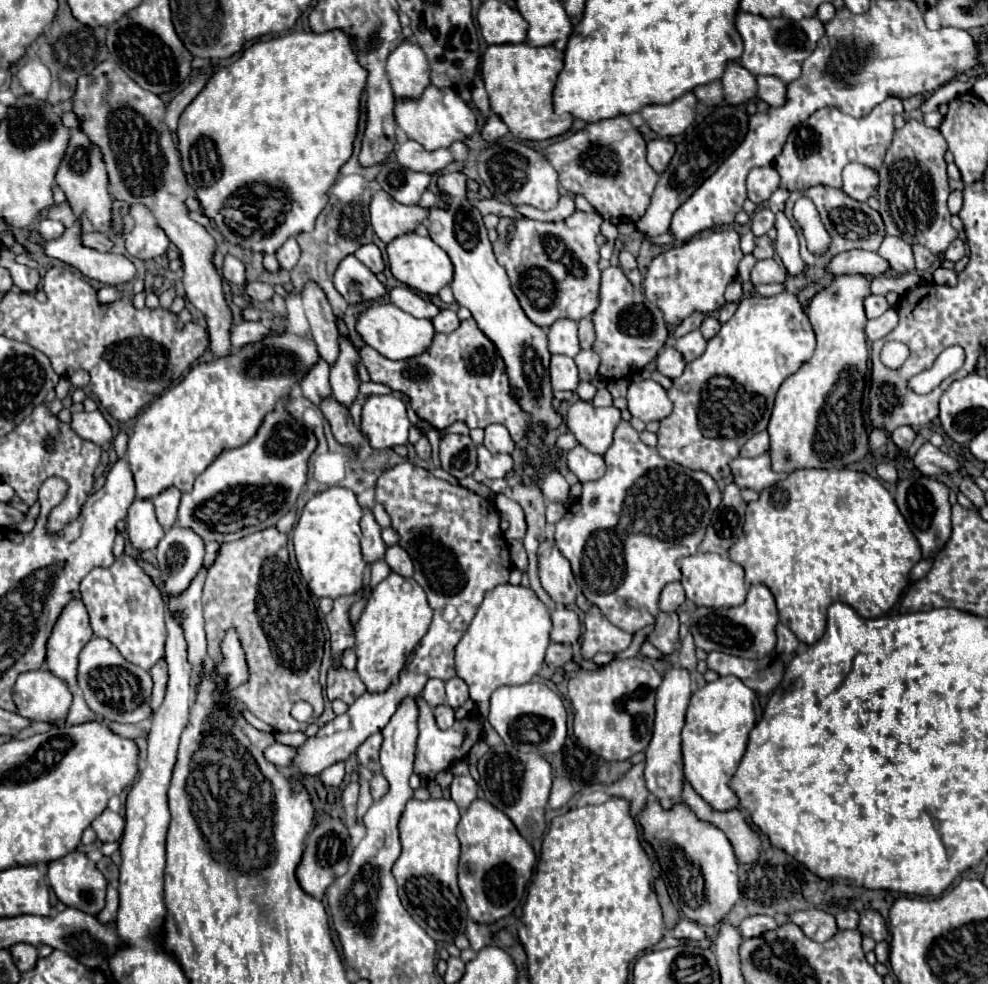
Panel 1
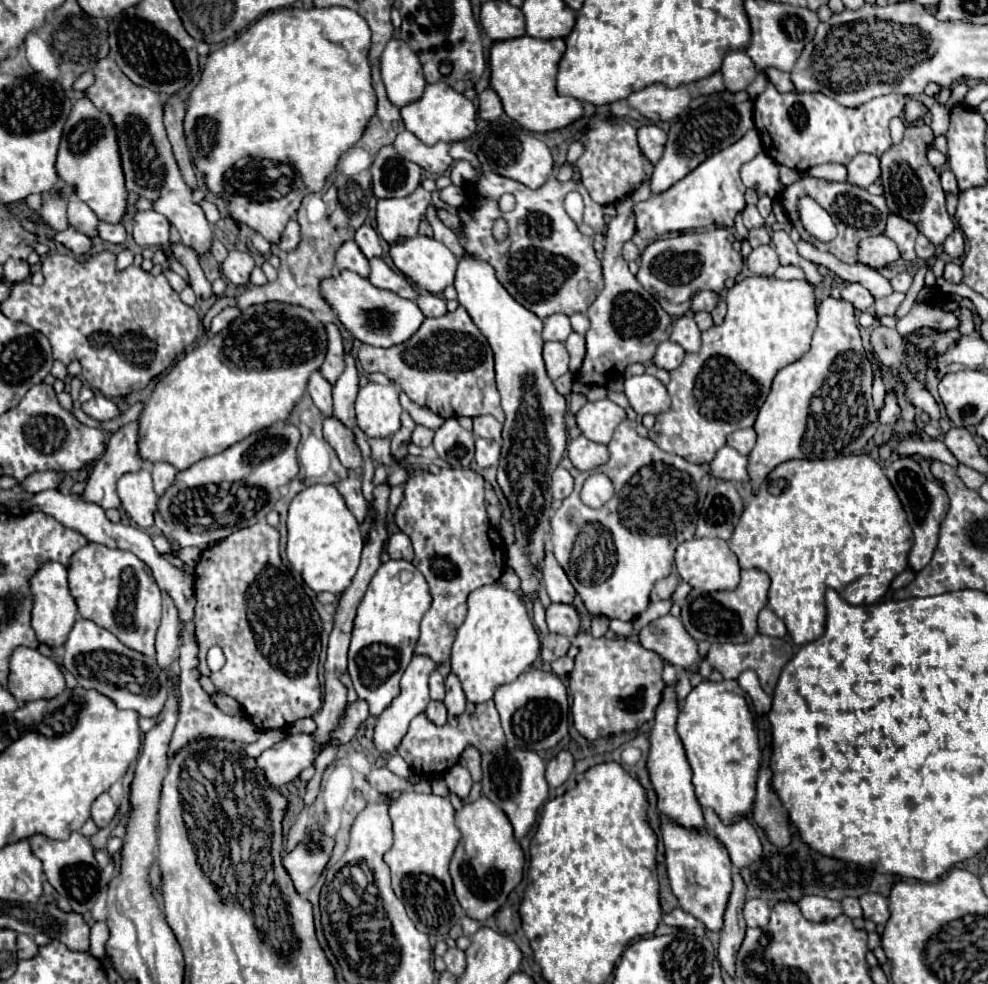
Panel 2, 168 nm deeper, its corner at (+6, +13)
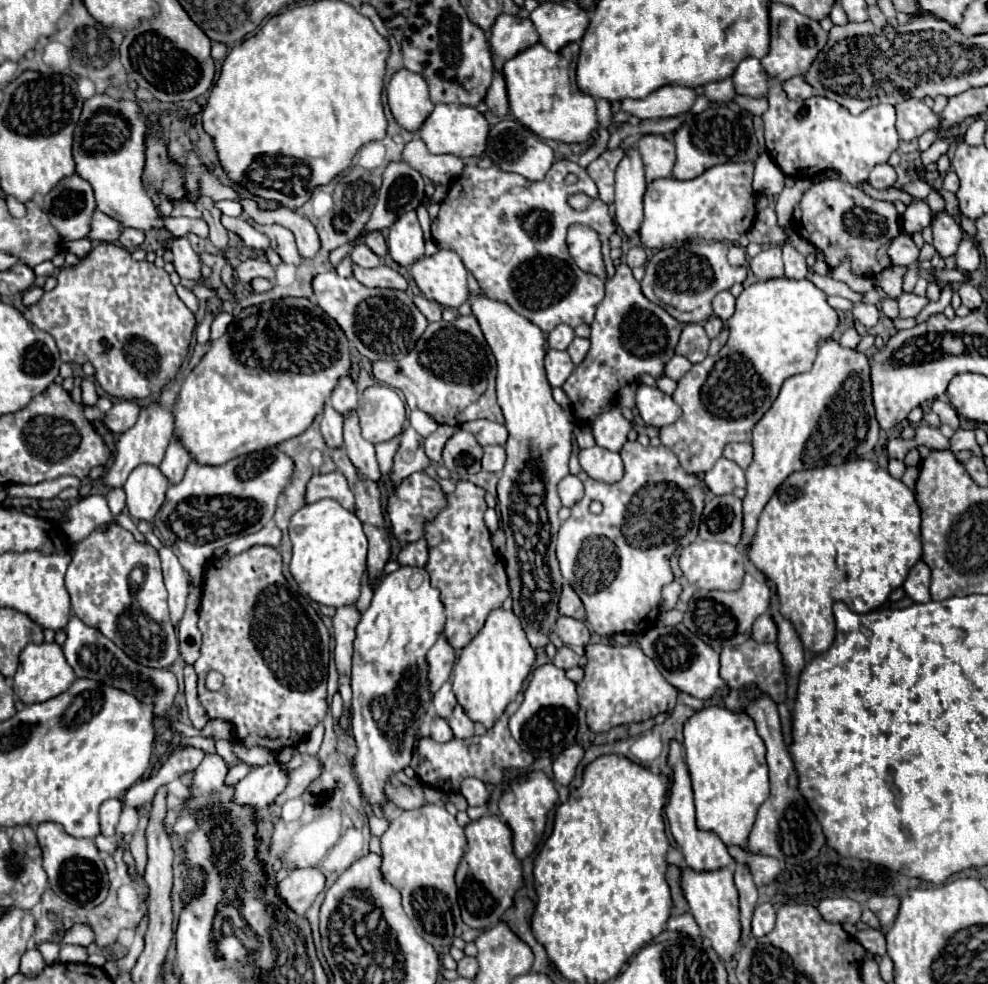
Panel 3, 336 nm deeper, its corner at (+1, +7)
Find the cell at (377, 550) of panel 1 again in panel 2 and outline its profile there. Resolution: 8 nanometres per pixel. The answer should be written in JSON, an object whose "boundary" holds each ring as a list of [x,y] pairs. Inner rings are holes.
{"boundary":[[[349,475],[349,477],[341,479],[341,481],[337,481],[335,487],[337,487],[339,493],[343,495],[343,499],[345,499],[347,507],[351,509],[351,513],[355,515],[355,519],[357,519],[359,523],[363,523],[365,513],[367,513],[367,501],[365,501],[365,497],[363,497],[363,493],[361,493],[361,479]]]}

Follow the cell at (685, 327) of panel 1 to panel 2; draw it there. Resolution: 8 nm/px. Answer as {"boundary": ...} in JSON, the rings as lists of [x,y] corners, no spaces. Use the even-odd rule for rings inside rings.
{"boundary":[[[701,291],[693,297],[693,305],[691,305],[691,313],[697,311],[713,311],[717,307],[717,303],[721,301],[721,295],[715,291]]]}

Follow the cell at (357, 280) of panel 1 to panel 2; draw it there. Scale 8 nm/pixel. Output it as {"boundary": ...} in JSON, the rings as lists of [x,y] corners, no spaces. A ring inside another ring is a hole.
{"boundary":[[[347,241],[339,251],[337,251],[337,257],[335,257],[335,263],[337,267],[343,271],[343,269],[349,269],[349,271],[355,271],[359,273],[361,277],[367,277],[369,275],[369,261],[367,257],[361,253],[359,245],[355,241]]]}

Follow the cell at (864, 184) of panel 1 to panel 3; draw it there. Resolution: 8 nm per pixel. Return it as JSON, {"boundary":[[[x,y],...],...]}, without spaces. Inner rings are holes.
{"boundary":[[[882,163],[882,165],[876,165],[868,177],[868,183],[876,189],[882,189],[882,187],[892,187],[896,183],[896,171],[894,167],[890,167],[888,163]]]}

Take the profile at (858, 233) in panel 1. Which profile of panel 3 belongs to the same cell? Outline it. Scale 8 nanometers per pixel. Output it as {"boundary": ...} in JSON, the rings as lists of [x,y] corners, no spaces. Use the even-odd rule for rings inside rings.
{"boundary":[[[822,179],[814,183],[794,209],[792,229],[824,251],[830,267],[836,267],[844,257],[850,257],[852,273],[862,277],[874,277],[882,269],[890,267],[886,249],[890,241],[900,235],[898,211],[894,203],[876,201],[842,179]]]}

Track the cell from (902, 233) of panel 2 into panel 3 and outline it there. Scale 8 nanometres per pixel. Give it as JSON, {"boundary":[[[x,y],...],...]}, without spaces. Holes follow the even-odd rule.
{"boundary":[[[912,201],[900,217],[900,231],[908,237],[912,237],[914,233],[922,233],[922,229],[930,225],[930,217],[932,213],[926,201]]]}

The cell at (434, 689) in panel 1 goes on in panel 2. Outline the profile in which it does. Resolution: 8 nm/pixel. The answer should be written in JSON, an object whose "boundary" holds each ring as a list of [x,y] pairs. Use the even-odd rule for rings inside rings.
{"boundary":[[[435,671],[429,679],[429,689],[431,689],[431,699],[435,701],[443,701],[445,697],[445,679],[441,677],[439,671]]]}

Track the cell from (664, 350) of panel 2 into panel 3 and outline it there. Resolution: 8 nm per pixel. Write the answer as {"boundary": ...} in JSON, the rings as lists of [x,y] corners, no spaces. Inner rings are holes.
{"boundary":[[[674,355],[668,363],[666,363],[666,369],[664,369],[664,375],[678,381],[688,369],[692,367],[692,363],[686,359],[686,357],[680,357],[680,355]]]}

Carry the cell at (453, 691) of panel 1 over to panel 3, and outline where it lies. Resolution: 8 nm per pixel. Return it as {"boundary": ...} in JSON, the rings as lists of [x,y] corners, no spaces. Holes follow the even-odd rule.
{"boundary":[[[456,705],[456,709],[452,711],[452,717],[448,719],[448,723],[450,723],[452,731],[454,731],[454,737],[458,737],[458,739],[466,739],[466,737],[474,735],[474,723],[464,713],[464,709],[460,705]]]}

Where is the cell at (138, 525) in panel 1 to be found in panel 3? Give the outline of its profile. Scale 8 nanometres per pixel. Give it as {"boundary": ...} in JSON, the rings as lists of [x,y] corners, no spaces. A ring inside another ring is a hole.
{"boundary":[[[138,465],[124,483],[126,507],[134,519],[152,521],[164,503],[166,477],[154,465]]]}

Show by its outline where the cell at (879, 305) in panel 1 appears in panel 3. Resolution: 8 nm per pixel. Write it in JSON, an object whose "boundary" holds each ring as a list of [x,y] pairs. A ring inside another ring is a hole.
{"boundary":[[[856,303],[852,309],[852,315],[854,315],[854,319],[858,319],[862,325],[866,325],[870,329],[876,325],[880,311],[870,303]]]}

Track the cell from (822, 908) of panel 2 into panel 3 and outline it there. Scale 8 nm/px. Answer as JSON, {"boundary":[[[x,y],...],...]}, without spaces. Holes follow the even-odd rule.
{"boundary":[[[824,899],[818,911],[828,923],[858,923],[862,915],[862,905],[852,899]]]}

